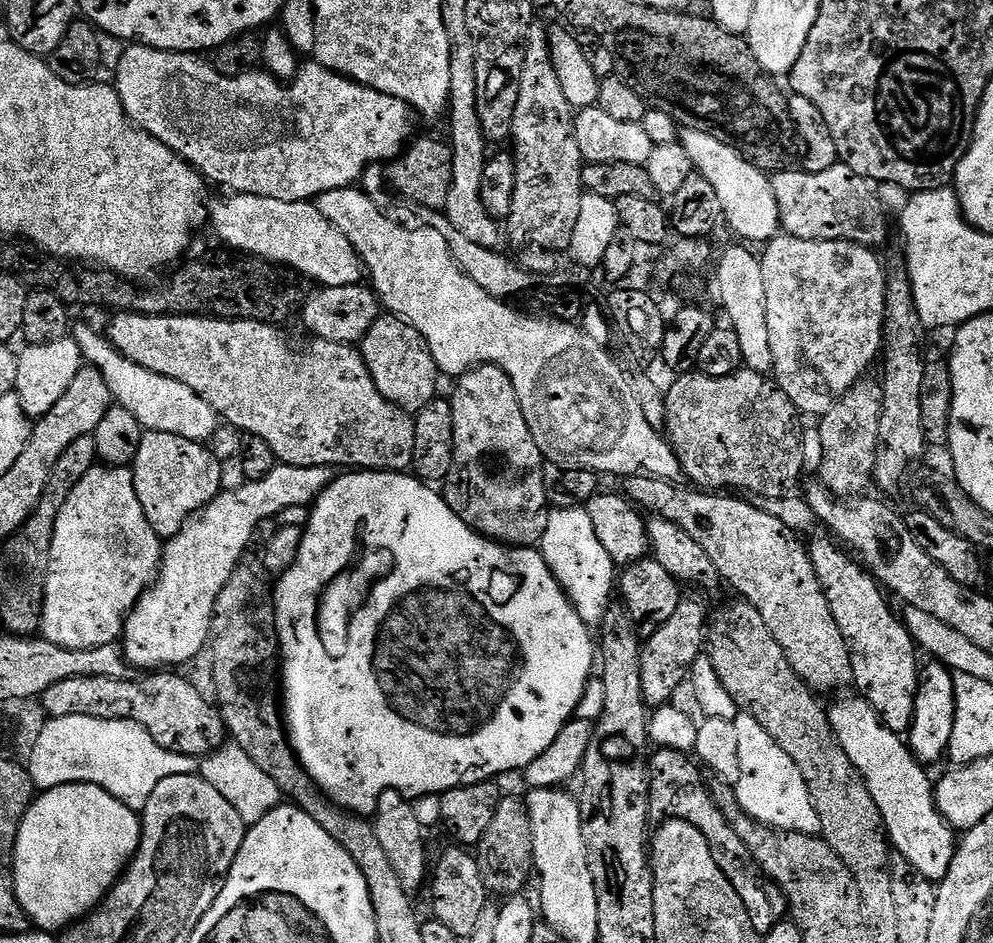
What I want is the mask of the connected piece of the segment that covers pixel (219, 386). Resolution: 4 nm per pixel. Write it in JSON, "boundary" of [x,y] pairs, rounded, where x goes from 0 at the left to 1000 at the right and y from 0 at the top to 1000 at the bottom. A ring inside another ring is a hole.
{"boundary":[[[117,331],[114,334],[114,339],[109,344],[109,350],[107,350],[107,357],[113,366],[125,376],[128,382],[135,384],[139,388],[143,388],[147,392],[151,392],[155,397],[163,397],[167,401],[175,401],[175,405],[186,406],[187,409],[195,414],[195,418],[205,423],[207,427],[213,432],[221,444],[228,451],[235,450],[242,458],[248,459],[251,463],[258,463],[263,466],[264,469],[268,469],[268,472],[272,473],[272,477],[275,478],[277,487],[284,492],[291,492],[292,494],[304,494],[305,496],[311,496],[312,494],[320,494],[321,496],[333,496],[335,498],[370,498],[372,501],[406,501],[414,497],[415,487],[417,486],[417,452],[419,451],[418,444],[412,438],[406,437],[401,431],[397,431],[391,425],[388,420],[383,417],[381,409],[377,409],[377,401],[373,397],[373,392],[369,388],[366,378],[363,375],[362,368],[352,365],[341,365],[340,363],[328,363],[327,361],[315,359],[314,365],[301,365],[298,361],[293,361],[292,357],[286,353],[279,345],[265,344],[263,339],[223,339],[212,333],[206,333],[204,335],[142,335],[136,331]]]}

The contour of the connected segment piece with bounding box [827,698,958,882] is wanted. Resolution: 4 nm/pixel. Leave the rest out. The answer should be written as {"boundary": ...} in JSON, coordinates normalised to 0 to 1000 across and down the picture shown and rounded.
{"boundary":[[[869,740],[862,742],[846,742],[839,751],[833,752],[834,765],[848,791],[852,795],[852,804],[860,808],[866,824],[872,829],[880,850],[890,869],[890,881],[894,883],[894,894],[900,900],[901,907],[912,910],[928,931],[945,935],[953,931],[953,923],[957,923],[957,914],[961,914],[963,896],[965,894],[964,883],[947,865],[943,857],[941,843],[941,831],[933,820],[932,811],[927,810],[918,801],[917,793],[903,777],[897,776],[893,770],[886,765],[884,756],[874,748]]]}

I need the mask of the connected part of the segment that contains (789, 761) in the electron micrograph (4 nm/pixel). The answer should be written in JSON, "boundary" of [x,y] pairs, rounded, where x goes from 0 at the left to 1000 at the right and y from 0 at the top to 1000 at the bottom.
{"boundary":[[[745,757],[739,765],[743,774],[743,812],[745,824],[739,834],[741,849],[752,865],[758,865],[766,874],[784,878],[787,882],[807,882],[812,887],[825,883],[824,863],[818,854],[816,838],[808,825],[808,817],[800,812],[800,804],[767,774],[758,759]]]}

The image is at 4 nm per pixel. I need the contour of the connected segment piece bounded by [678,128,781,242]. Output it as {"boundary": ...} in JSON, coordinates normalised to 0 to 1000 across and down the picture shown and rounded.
{"boundary":[[[688,137],[684,141],[683,152],[695,163],[698,179],[719,197],[723,205],[723,214],[727,214],[728,232],[746,250],[749,257],[765,255],[772,257],[787,245],[783,214],[779,210],[777,192],[774,183],[760,178],[747,163],[743,163],[731,151],[723,151],[723,146],[715,146],[715,142],[707,142],[707,138]]]}

